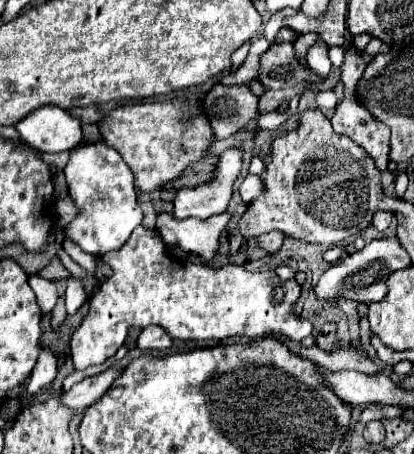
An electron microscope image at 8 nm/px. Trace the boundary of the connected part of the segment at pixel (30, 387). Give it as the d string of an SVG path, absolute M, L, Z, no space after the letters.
M42 345L42 353L38 355L38 361L30 373L26 391L36 393L38 389L50 385L54 381L56 371L58 371L58 357L52 353L52 349L48 345Z

